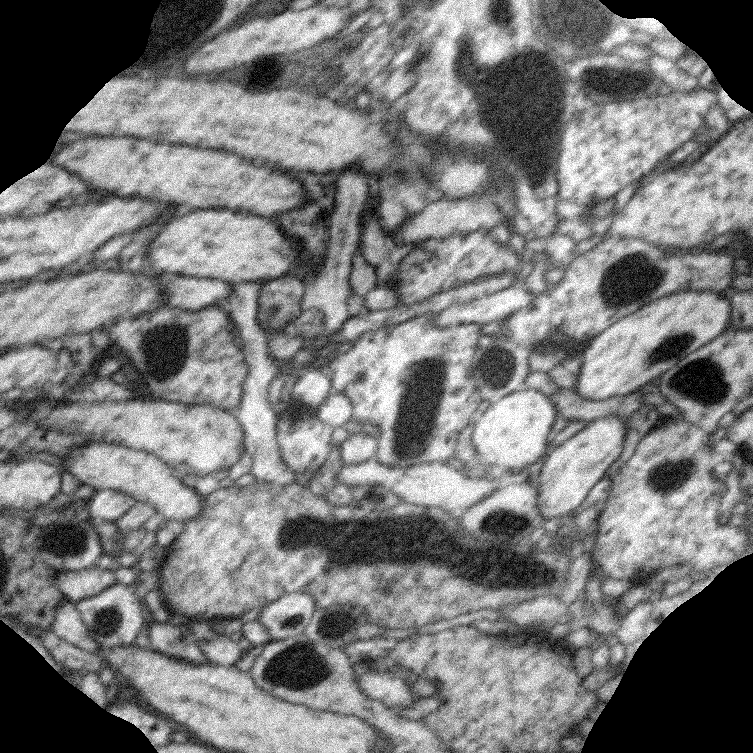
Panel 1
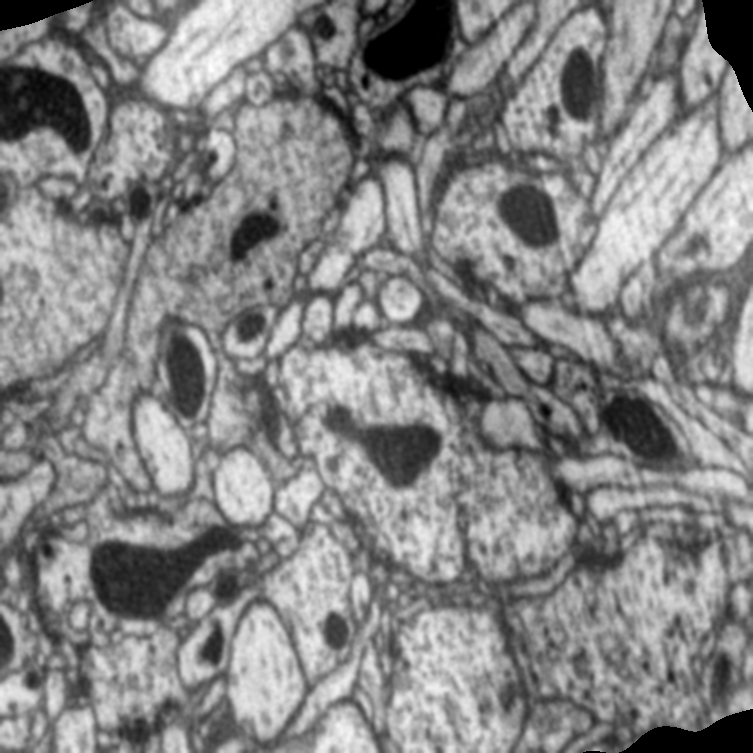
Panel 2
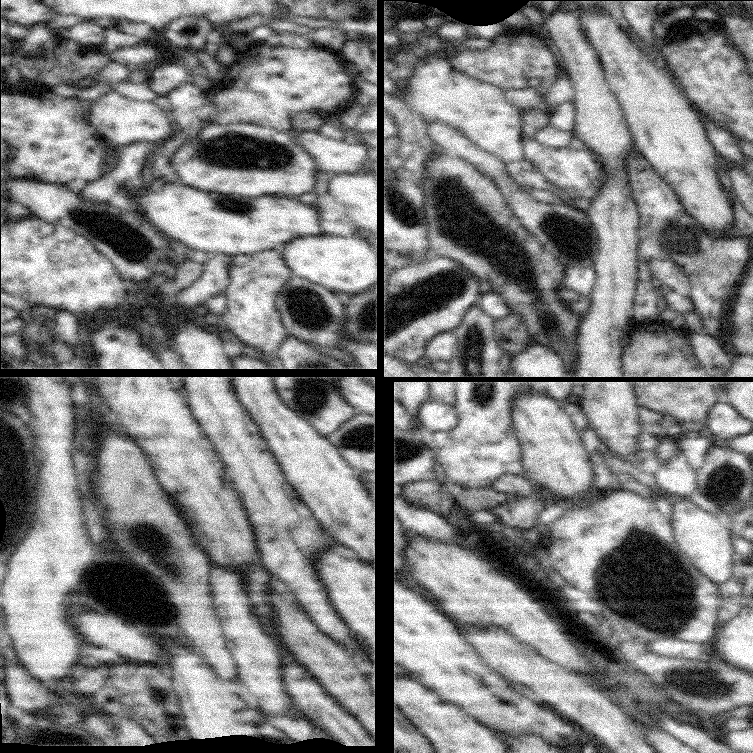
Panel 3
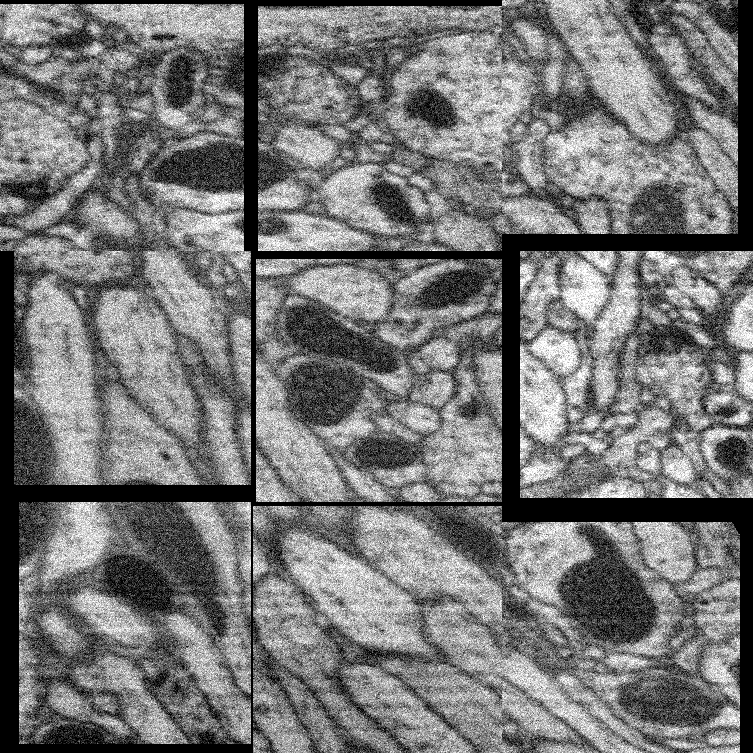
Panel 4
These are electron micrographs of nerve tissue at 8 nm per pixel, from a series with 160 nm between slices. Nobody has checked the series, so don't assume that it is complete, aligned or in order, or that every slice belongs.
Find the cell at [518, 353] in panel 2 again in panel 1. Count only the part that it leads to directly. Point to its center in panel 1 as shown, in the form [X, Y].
[278, 301]

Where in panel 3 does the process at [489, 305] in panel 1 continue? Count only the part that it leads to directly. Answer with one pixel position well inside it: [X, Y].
[358, 392]

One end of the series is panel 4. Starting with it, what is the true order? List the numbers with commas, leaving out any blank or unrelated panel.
4, 3, 1, 2

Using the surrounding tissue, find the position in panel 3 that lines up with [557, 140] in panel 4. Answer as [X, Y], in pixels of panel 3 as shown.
[579, 158]

